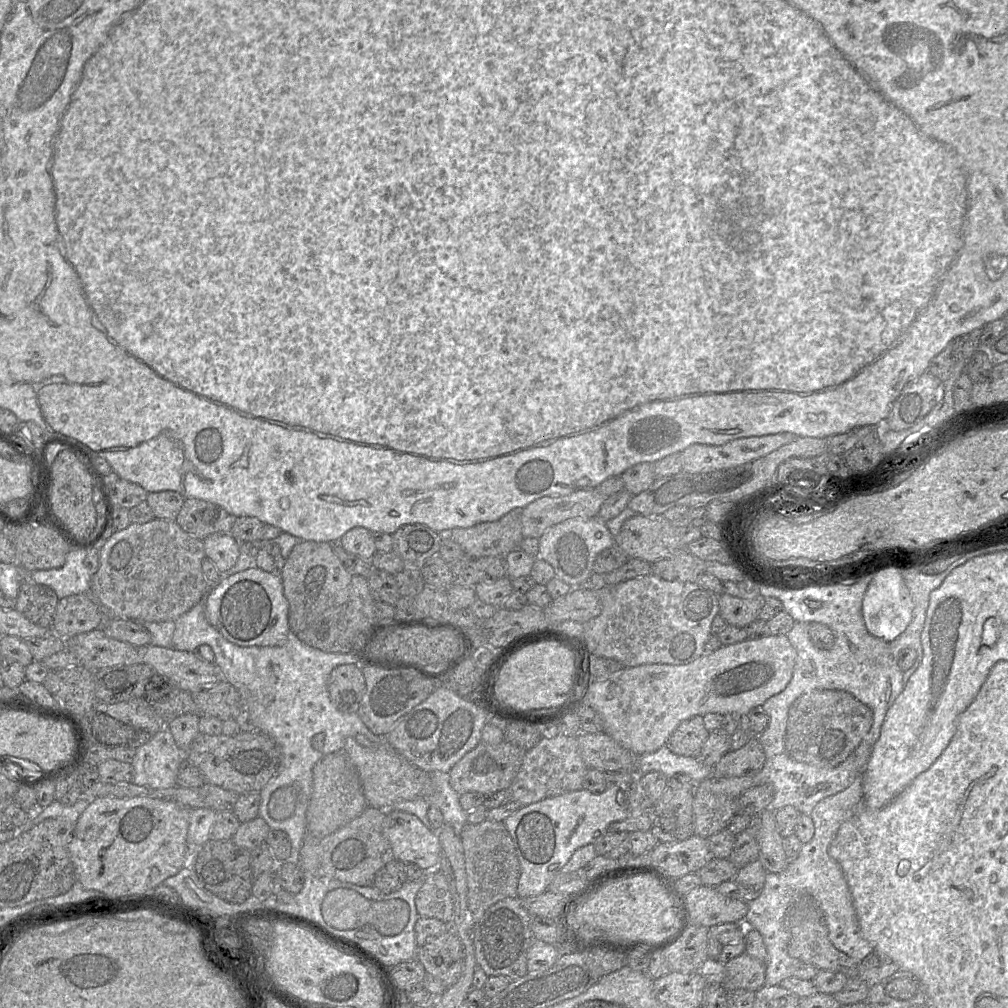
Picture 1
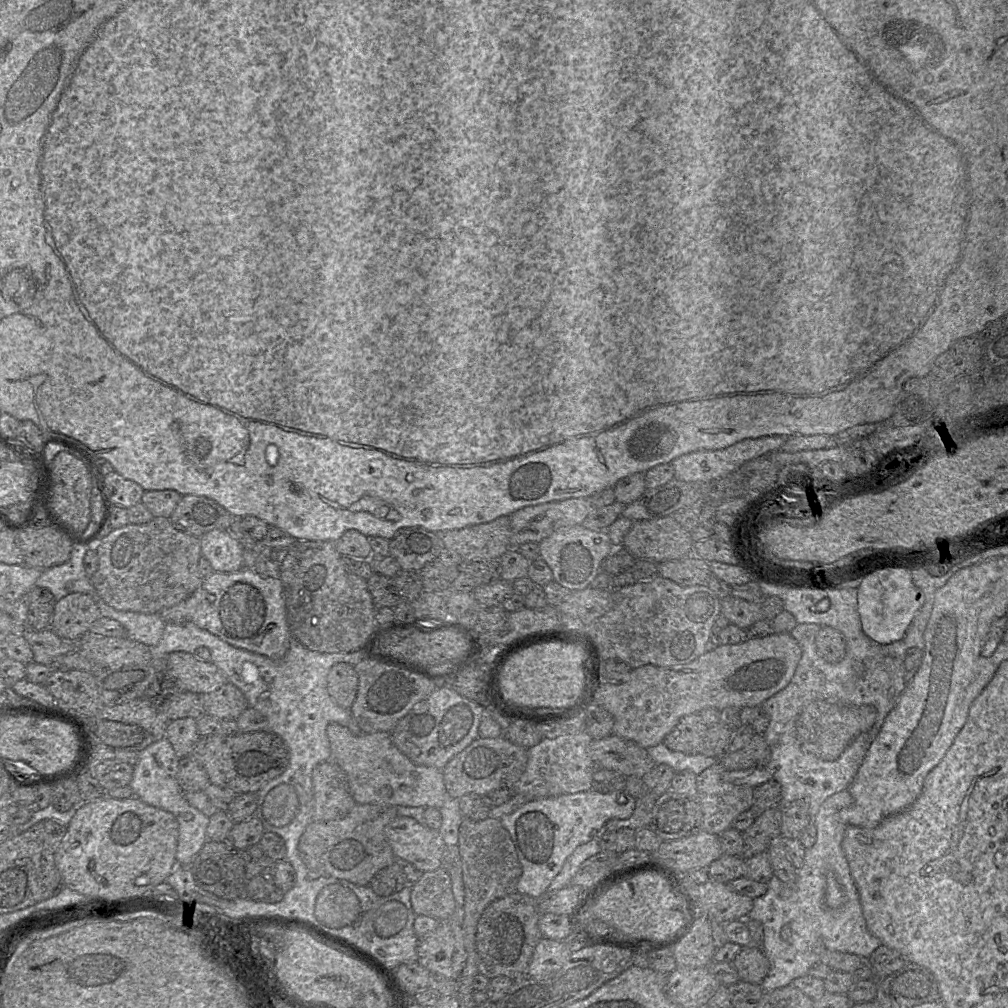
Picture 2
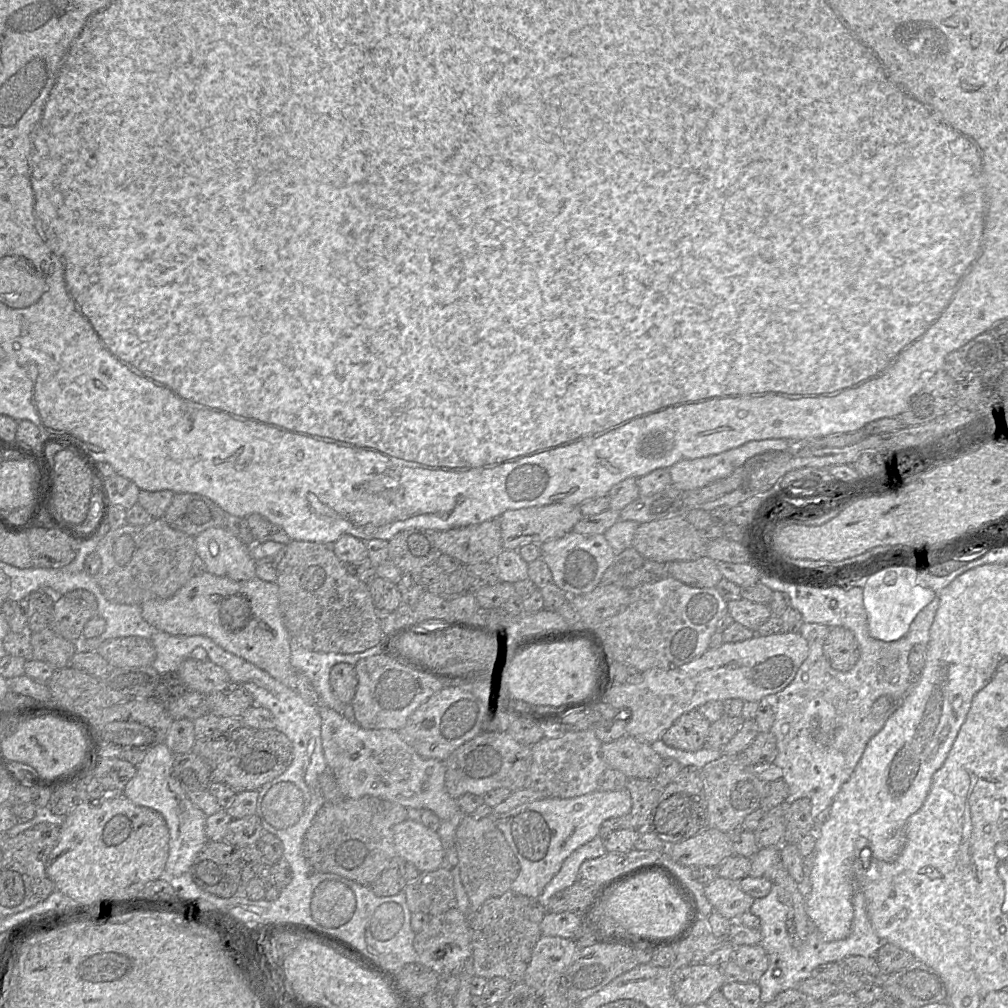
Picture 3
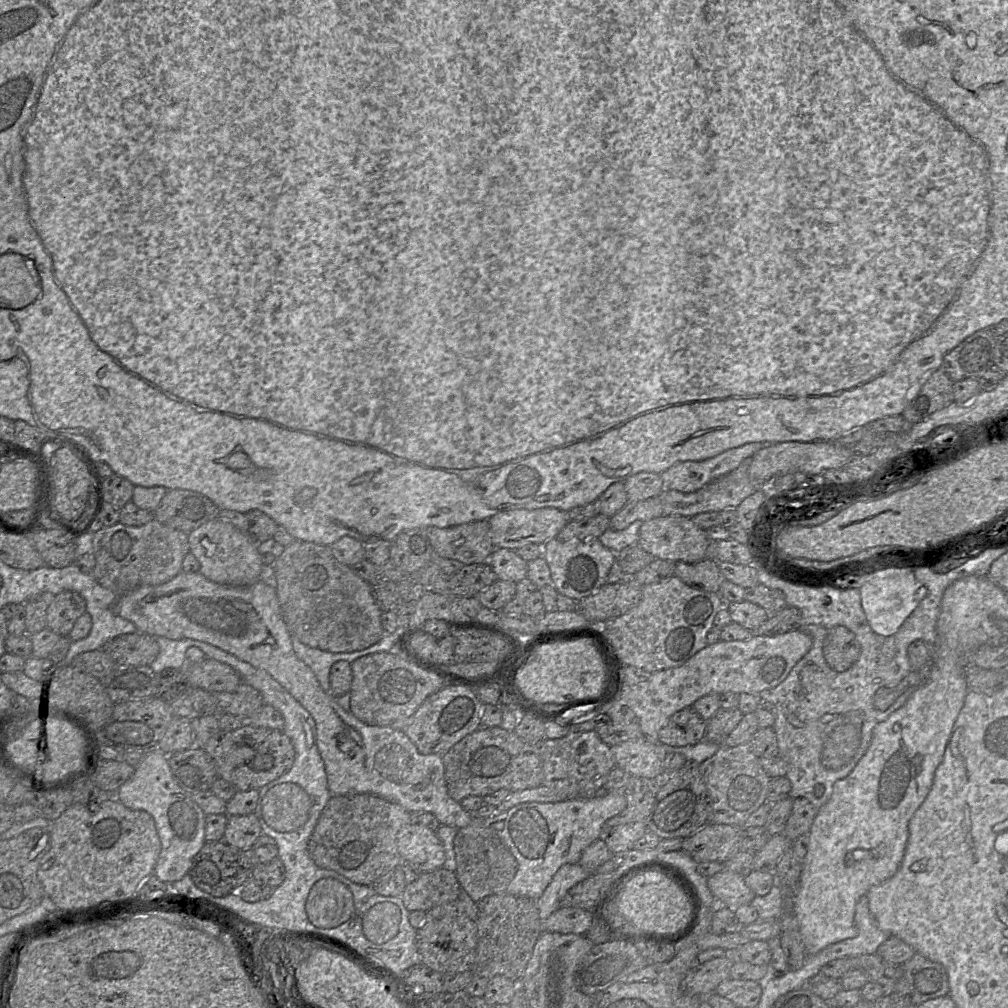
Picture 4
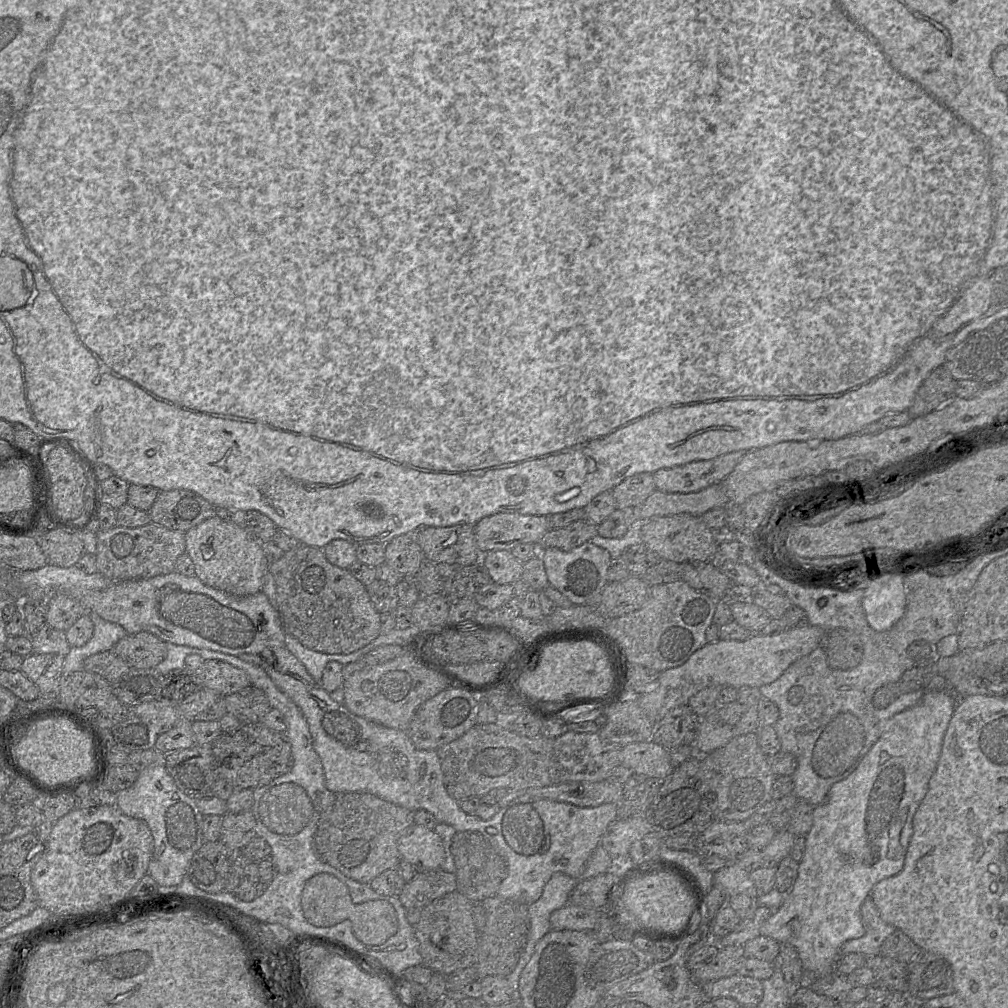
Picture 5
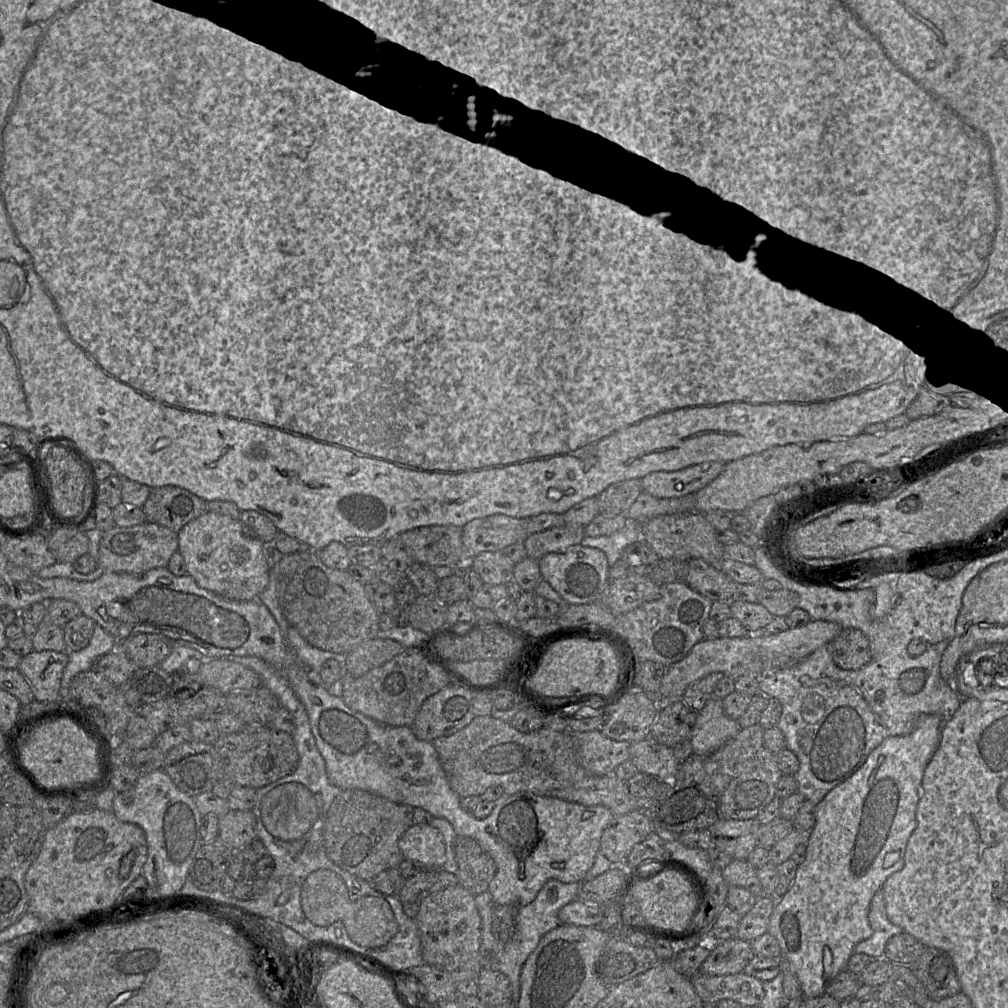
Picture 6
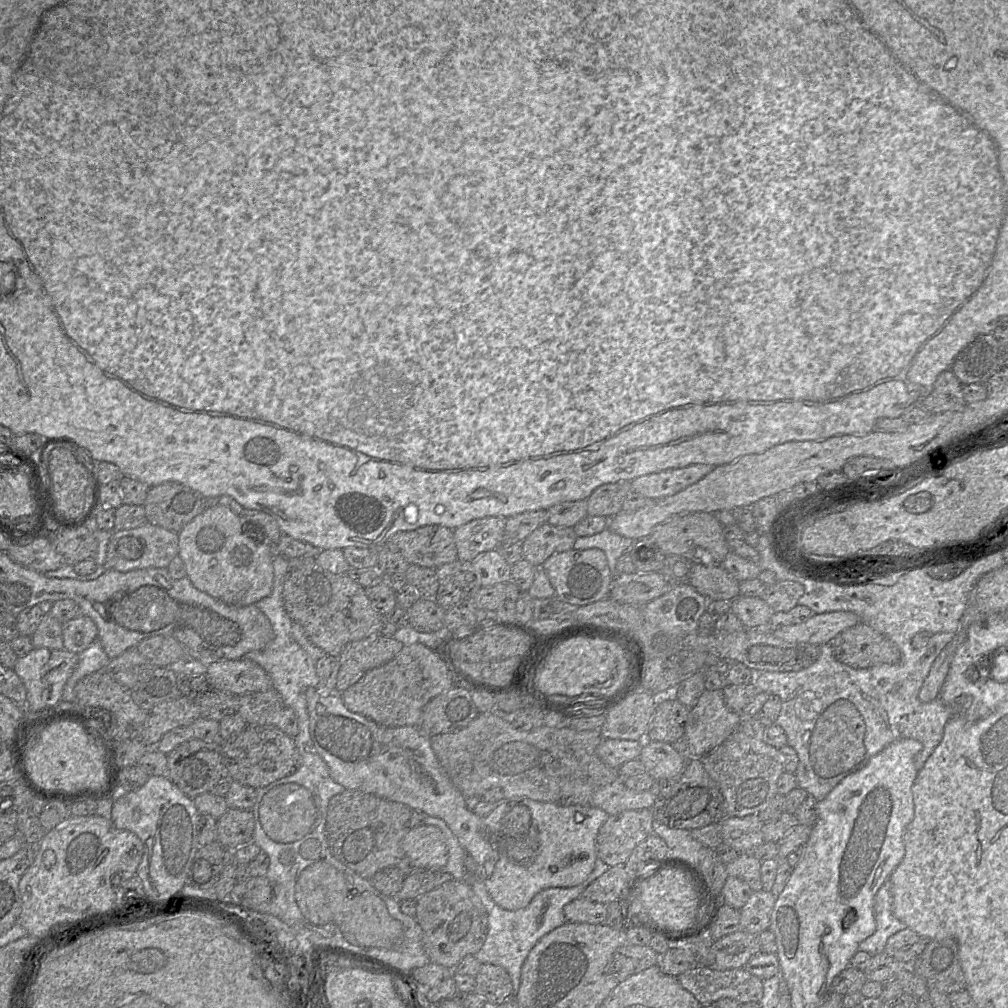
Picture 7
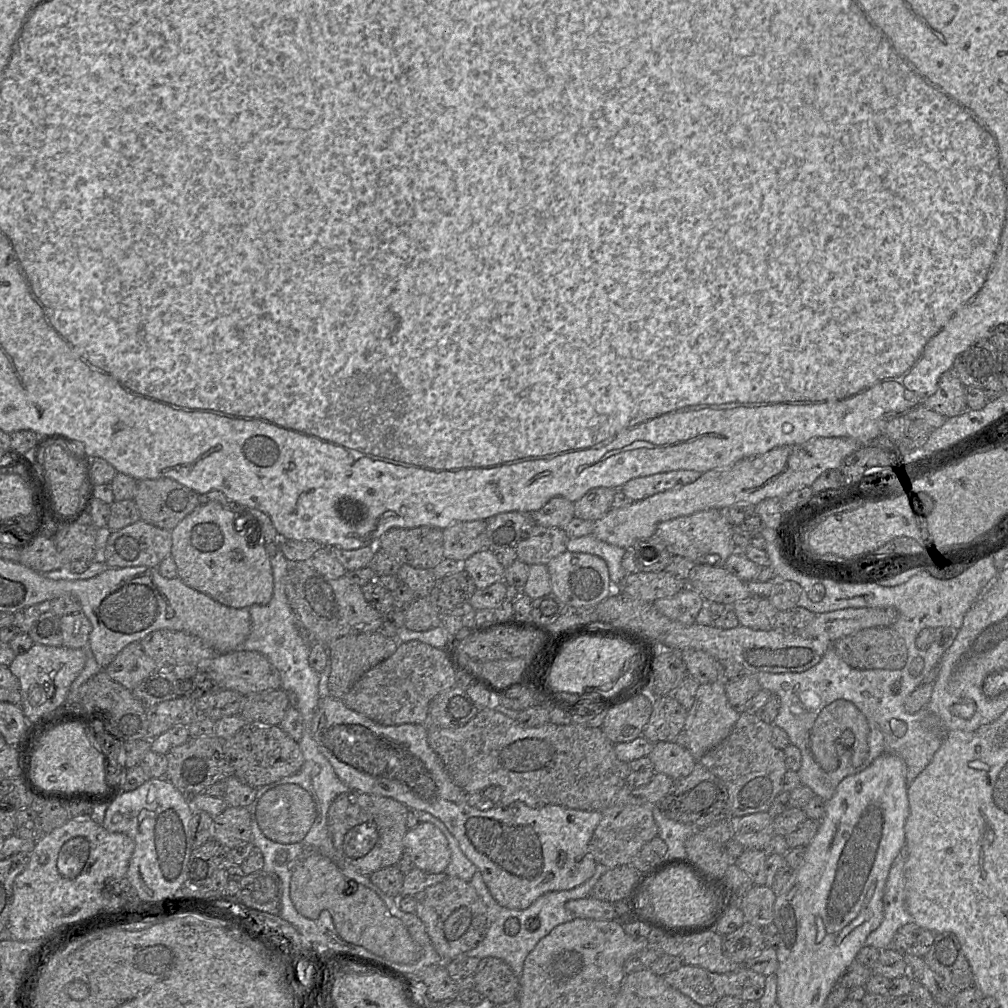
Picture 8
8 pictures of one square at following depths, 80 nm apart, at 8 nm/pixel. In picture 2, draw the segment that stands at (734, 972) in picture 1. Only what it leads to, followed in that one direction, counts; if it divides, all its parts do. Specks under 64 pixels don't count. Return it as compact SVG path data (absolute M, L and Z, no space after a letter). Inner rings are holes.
M744 946L733 960L740 981L761 984L769 972L769 960L760 947Z

